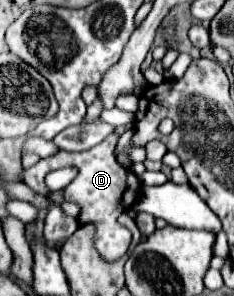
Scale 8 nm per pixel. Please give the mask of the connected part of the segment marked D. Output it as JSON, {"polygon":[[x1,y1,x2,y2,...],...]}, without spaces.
{"polygon":[[113,130,101,144,89,148,89,150,83,150,83,152,65,152,61,150,57,156,51,156,51,158,43,158,39,160,35,166,31,168,25,168,19,178,31,186,35,192,43,194,43,196,49,196,53,194,47,186,45,186,45,176,57,168,67,168,67,166,73,166,77,168,77,176,71,180,71,184,67,184,63,188,63,198,67,202,75,202,79,206,79,218,81,218,81,224,93,224,95,226,95,236,93,236,93,244,97,248,97,252,107,260,119,260,127,248,129,248,129,242,131,242,131,234,127,228,123,228,119,222,117,222,117,216,121,212,127,212,133,202,137,202,137,194,141,192,141,180,127,168,123,168,117,160,115,160,115,146,117,146,117,140,119,140,119,134,117,130]]}

